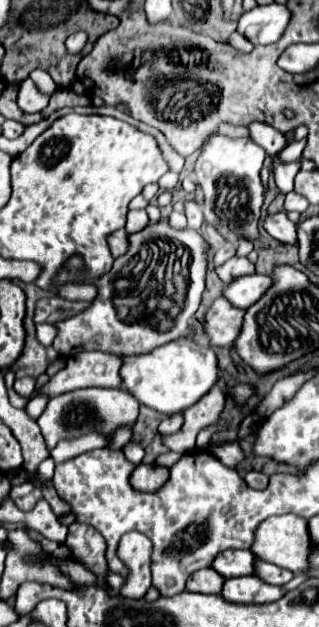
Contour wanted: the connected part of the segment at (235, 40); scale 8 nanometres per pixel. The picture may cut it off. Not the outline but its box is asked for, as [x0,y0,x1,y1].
[228,32,252,54]

